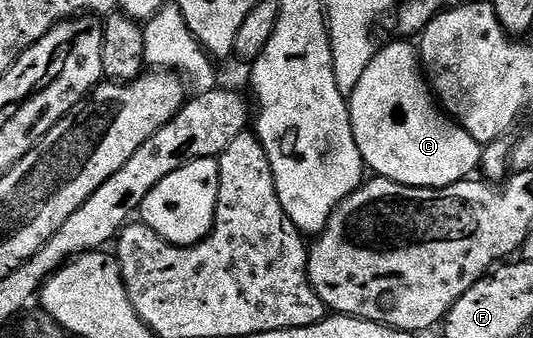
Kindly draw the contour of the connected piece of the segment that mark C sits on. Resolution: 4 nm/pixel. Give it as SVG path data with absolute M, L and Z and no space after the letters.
M395 41L388 47L380 46L369 61L361 81L349 96L351 124L361 157L376 176L392 179L406 187L448 187L463 179L470 179L480 170L483 147L460 123L437 106L437 100L424 76L418 50L410 42Z

